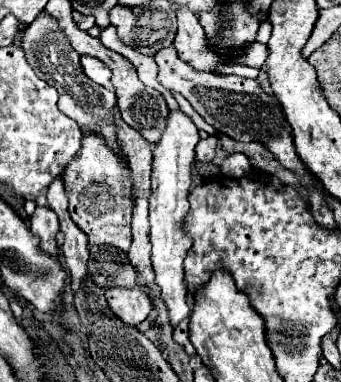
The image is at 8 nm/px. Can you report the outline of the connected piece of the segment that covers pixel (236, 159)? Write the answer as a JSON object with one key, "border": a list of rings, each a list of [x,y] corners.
{"border":[[[234,153],[234,155],[228,155],[226,159],[224,159],[224,163],[222,163],[222,173],[226,175],[226,177],[236,177],[236,179],[240,179],[240,177],[246,177],[246,175],[250,175],[250,165],[248,165],[248,157],[244,155],[244,153]]]}

